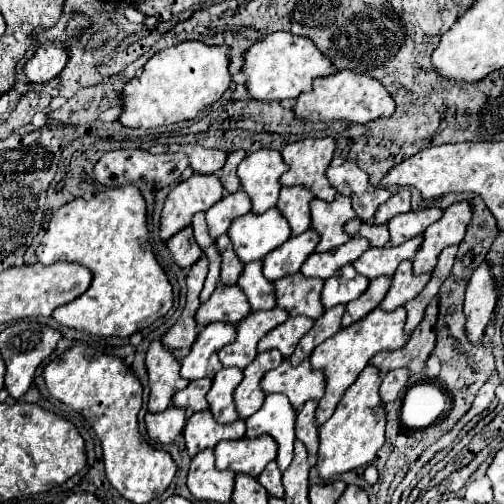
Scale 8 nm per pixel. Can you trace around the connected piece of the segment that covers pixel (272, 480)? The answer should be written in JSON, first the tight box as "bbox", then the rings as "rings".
{"bbox":[258,461,284,497],"rings":[[[272,461],[258,477],[260,485],[272,495],[272,497],[284,497],[284,487],[282,487],[282,471],[278,469],[276,461]]]}

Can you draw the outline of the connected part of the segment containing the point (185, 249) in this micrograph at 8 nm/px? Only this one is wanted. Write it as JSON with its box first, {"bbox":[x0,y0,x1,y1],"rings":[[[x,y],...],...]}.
{"bbox":[166,227,202,269],"rings":[[[192,227],[182,229],[180,233],[176,233],[166,243],[168,243],[168,249],[170,249],[174,261],[180,267],[184,267],[184,269],[190,267],[190,265],[194,265],[202,257],[202,249],[200,249],[200,245],[194,239],[194,229]]]}

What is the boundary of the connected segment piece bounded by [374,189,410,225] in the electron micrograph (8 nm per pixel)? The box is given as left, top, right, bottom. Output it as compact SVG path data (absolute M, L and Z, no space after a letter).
M404 189L396 195L392 195L386 203L382 203L374 215L374 223L388 223L392 217L400 215L400 213L408 213L410 211L410 191Z

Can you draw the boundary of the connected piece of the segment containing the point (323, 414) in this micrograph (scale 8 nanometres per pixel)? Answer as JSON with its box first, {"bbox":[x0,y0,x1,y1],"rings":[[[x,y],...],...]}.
{"bbox":[310,307,408,425],"rings":[[[376,307],[372,313],[362,317],[360,321],[340,329],[336,335],[328,337],[320,347],[314,349],[310,361],[314,369],[322,369],[326,373],[326,393],[316,409],[316,423],[322,425],[328,417],[332,417],[336,405],[340,403],[344,391],[358,379],[360,371],[368,365],[368,361],[380,351],[394,351],[408,343],[408,335],[404,333],[406,309],[398,307],[394,311],[384,311]]]}

